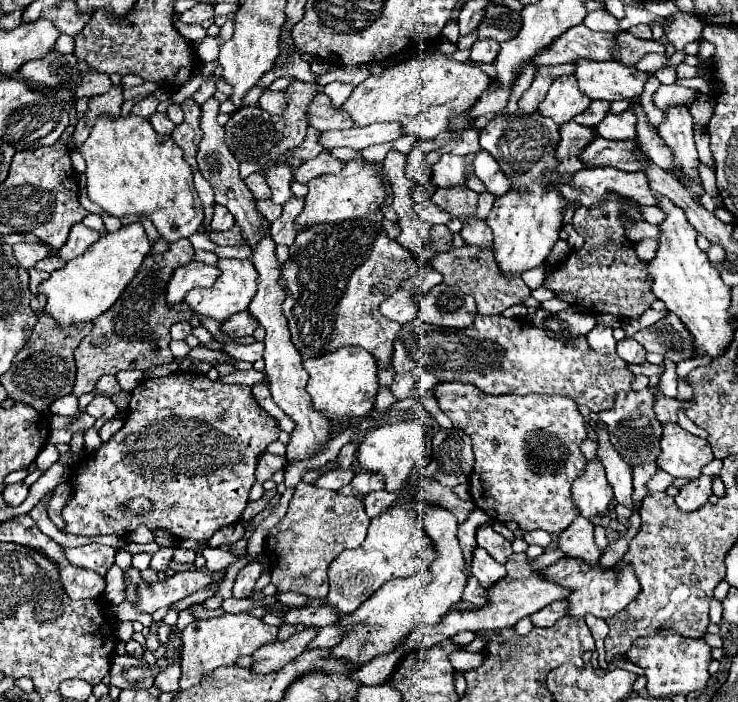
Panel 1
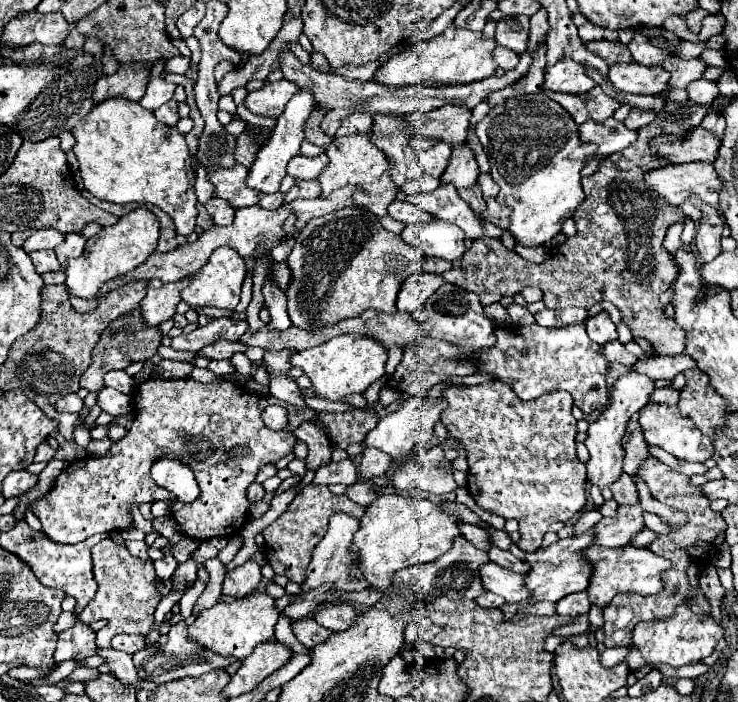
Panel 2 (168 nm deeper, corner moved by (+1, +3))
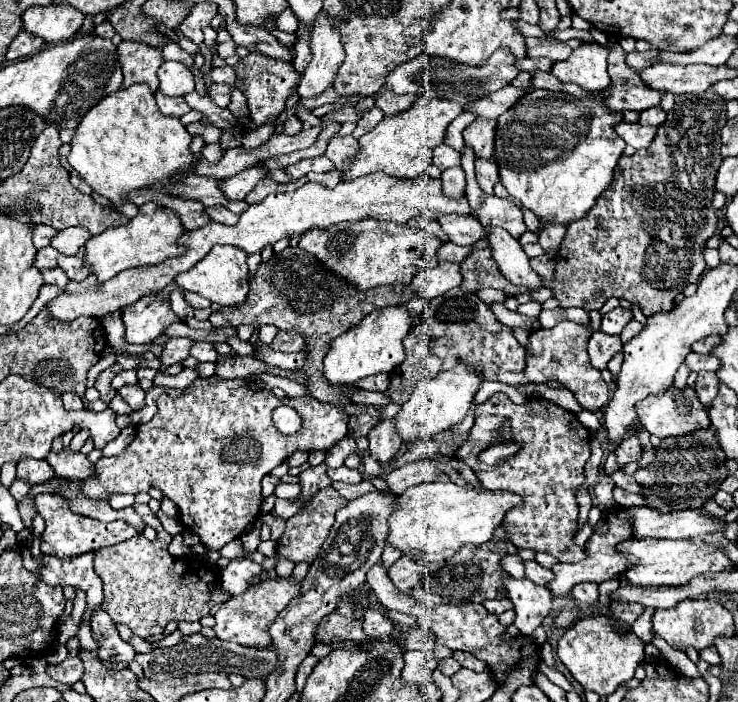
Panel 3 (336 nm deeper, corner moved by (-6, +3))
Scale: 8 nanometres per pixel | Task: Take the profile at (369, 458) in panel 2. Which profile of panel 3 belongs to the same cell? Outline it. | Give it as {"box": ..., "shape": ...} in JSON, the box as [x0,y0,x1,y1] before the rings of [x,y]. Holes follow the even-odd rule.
{"box":[367,419,403,463],"shape":[[[385,419],[375,429],[371,429],[367,439],[369,439],[369,453],[379,463],[389,463],[403,443],[399,441],[399,435],[395,433],[393,423],[389,419]]]}

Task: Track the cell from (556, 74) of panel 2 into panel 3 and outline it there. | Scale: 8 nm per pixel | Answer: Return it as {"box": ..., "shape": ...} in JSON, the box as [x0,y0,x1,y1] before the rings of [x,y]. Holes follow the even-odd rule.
{"box":[551,43,611,91],"shape":[[[583,43],[573,49],[569,59],[553,63],[551,73],[559,81],[575,83],[585,91],[601,91],[611,83],[607,73],[607,49],[601,45]]]}

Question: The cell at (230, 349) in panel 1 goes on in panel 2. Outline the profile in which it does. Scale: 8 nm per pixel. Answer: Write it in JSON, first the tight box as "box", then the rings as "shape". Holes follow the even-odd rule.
{"box":[198,341,248,359],"shape":[[[216,341],[216,343],[210,343],[206,347],[202,347],[198,351],[200,357],[206,357],[206,359],[230,359],[232,353],[236,351],[246,351],[248,347],[240,347],[240,343],[232,343],[232,341]]]}

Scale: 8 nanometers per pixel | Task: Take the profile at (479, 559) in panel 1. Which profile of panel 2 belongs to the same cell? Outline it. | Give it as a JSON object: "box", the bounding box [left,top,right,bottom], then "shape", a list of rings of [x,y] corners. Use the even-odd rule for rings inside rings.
{"box":[480,563,532,603],"shape":[[[486,563],[480,567],[482,583],[488,591],[506,599],[506,603],[522,603],[532,597],[532,591],[524,583],[524,575],[508,571],[496,563]]]}

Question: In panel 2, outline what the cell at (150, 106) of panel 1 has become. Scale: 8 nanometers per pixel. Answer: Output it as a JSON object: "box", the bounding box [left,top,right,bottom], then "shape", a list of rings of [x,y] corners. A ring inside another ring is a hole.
{"box":[140,77,176,111],"shape":[[[152,77],[150,83],[148,83],[148,89],[146,89],[146,95],[140,99],[140,105],[144,109],[154,111],[162,103],[170,101],[172,95],[174,95],[174,91],[176,91],[174,83],[168,83],[164,77]]]}

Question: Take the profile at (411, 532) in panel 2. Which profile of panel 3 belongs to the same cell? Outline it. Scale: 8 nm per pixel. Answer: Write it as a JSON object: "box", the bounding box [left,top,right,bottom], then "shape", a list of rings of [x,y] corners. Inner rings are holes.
{"box":[387,483,521,561],"shape":[[[423,483],[409,487],[395,499],[393,513],[389,517],[387,543],[401,553],[419,551],[427,561],[443,561],[455,555],[463,545],[483,545],[493,537],[497,525],[509,509],[521,505],[521,497],[509,491],[465,489],[455,483]]]}

